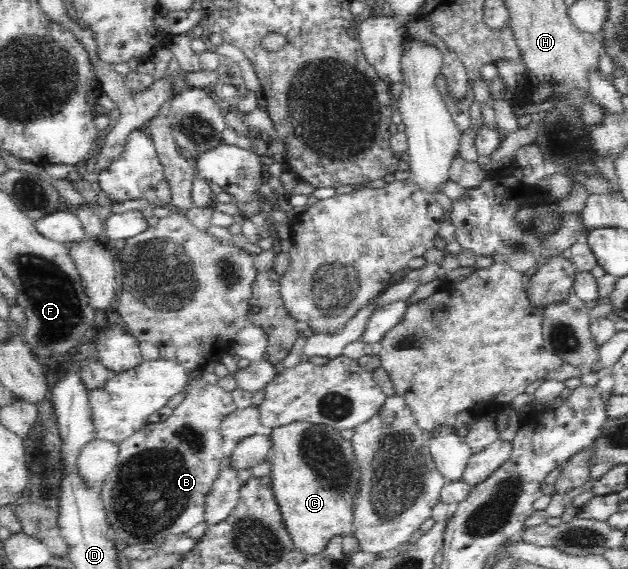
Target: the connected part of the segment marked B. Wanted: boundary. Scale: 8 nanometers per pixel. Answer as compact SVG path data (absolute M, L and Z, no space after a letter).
M198 371L186 372L183 400L165 421L152 423L118 445L117 467L108 475L101 499L110 525L127 545L139 545L145 551L161 546L171 535L187 534L204 522L205 502L215 480L222 472L220 462L228 449L220 429L221 421L237 408L231 391L209 384Z

